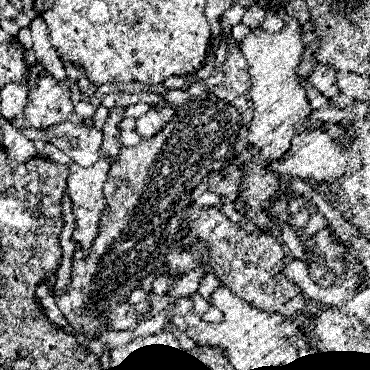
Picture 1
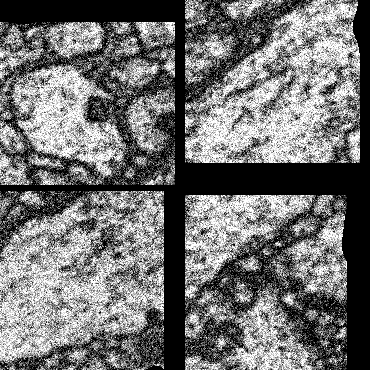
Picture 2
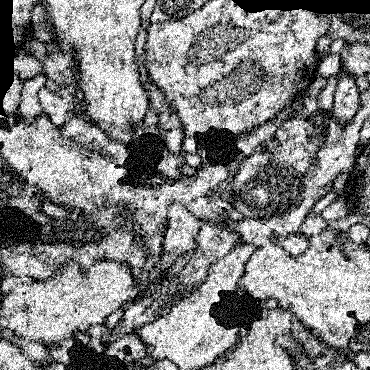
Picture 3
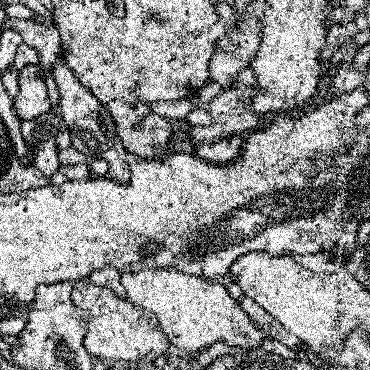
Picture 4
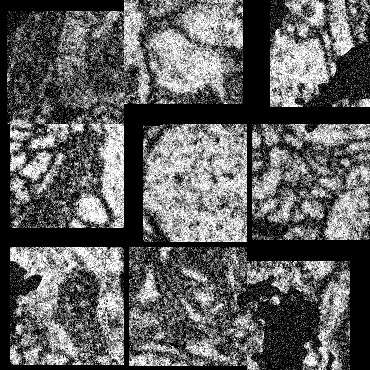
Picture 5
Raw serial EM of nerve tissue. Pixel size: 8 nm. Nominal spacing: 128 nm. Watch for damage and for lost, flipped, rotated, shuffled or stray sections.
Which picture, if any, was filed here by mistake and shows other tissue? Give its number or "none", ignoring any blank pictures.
2

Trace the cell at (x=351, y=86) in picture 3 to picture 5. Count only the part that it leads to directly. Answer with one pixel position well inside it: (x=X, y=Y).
(x=286, y=167)

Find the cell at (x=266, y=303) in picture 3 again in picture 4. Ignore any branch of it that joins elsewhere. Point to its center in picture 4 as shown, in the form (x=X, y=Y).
(x=108, y=277)

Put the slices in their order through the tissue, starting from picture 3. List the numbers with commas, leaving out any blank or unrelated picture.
3, 4, 1, 5

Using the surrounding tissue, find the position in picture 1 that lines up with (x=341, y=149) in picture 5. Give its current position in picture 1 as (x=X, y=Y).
(x=106, y=87)

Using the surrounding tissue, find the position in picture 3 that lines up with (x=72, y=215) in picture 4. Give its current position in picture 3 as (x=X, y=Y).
(x=294, y=250)

